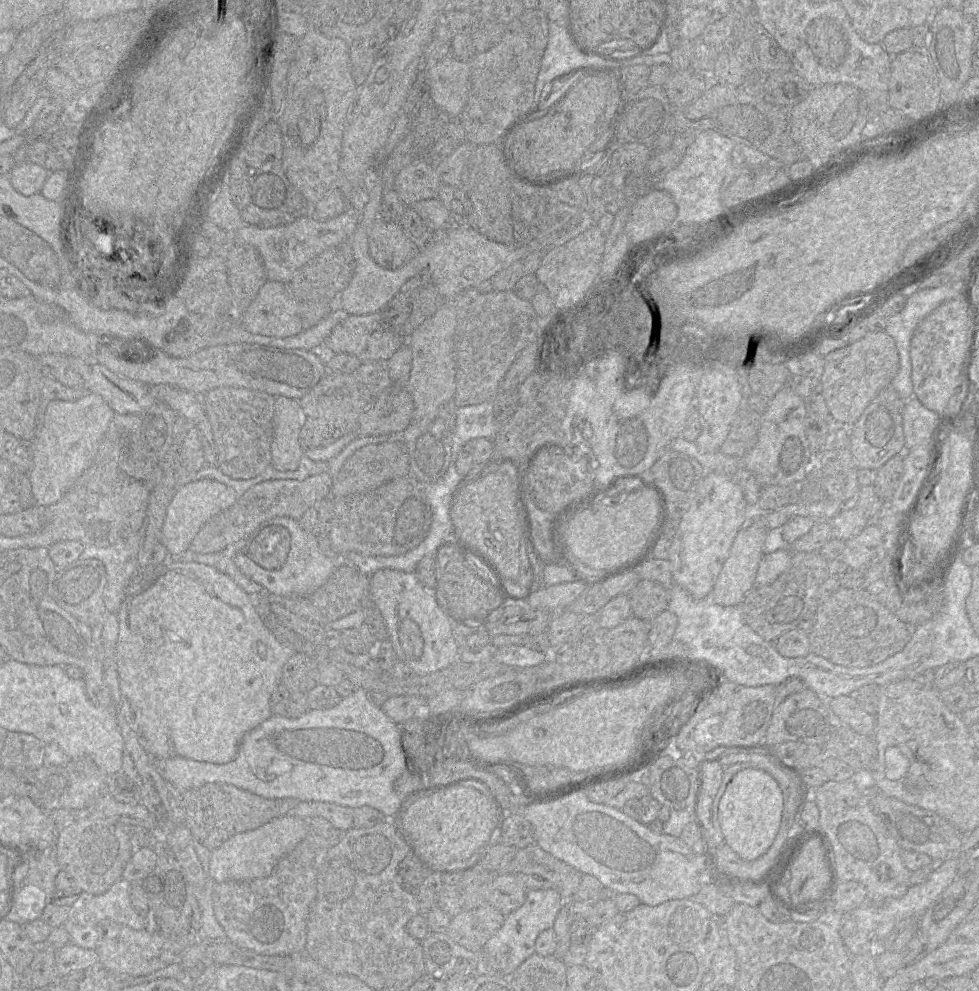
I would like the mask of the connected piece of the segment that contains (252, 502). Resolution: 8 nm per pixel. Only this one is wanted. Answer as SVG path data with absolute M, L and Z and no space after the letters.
M328 472L304 480L269 480L251 487L227 510L210 518L193 539L190 550L195 553L216 553L240 540L247 539L262 523L277 517L299 521L316 502L331 497L333 479Z

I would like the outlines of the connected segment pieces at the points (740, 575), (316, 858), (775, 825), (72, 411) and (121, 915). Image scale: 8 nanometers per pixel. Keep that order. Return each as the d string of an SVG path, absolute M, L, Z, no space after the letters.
M756 519L749 520L740 529L709 595L714 603L721 606L739 605L747 593L753 588L758 566L764 555L763 547L767 533L768 529L760 520Z
M309 831L290 853L278 861L268 877L215 882L212 893L214 914L225 930L226 938L240 948L261 955L288 956L305 951L306 923L317 896L317 876L329 848L327 839Z
M746 768L726 786L718 805L718 822L728 845L740 858L755 860L765 854L779 831L784 799L777 781L767 772Z
M89 393L85 397L69 402L51 401L47 407L44 426L40 433L36 432L32 445L32 467L28 473L34 504L45 508L58 502L76 480L91 466L99 450L101 441L115 412L98 394Z
M120 879L104 894L93 895L82 892L71 906L68 919L64 923L64 927L70 936L70 942L85 949L96 950L104 935L105 925L111 921L126 925L134 930L149 928L151 925L150 917L138 914L133 908L130 898L131 884L126 879Z

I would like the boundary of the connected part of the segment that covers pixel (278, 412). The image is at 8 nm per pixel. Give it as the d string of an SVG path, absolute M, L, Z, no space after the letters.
M280 396L275 399L271 443L271 465L281 471L298 468L304 450L299 444L303 411L299 401Z

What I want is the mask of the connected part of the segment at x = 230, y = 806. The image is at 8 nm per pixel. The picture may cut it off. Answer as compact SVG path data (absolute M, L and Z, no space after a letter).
M207 783L201 787L179 791L179 798L176 800L177 806L183 809L183 823L190 830L194 841L201 842L212 851L235 834L256 829L273 818L286 815L298 803L299 800L295 798L264 798L226 783Z

